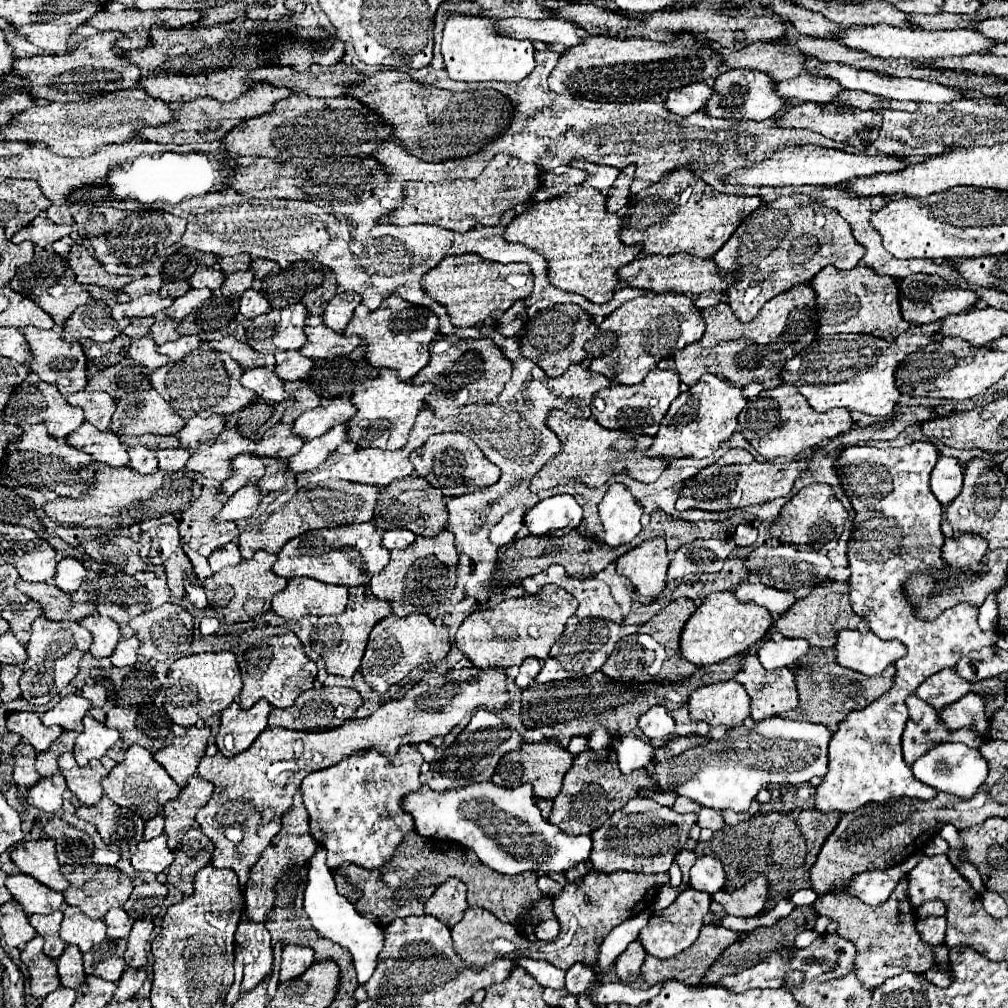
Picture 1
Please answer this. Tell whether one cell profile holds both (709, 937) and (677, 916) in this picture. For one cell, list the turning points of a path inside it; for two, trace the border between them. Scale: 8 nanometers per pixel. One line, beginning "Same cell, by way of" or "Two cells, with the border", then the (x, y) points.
Two cells, with the border (647, 954), (661, 959), (672, 958), (672, 956), (680, 954), (680, 952), (684, 952), (686, 948), (689, 948), (698, 939), (705, 925)

